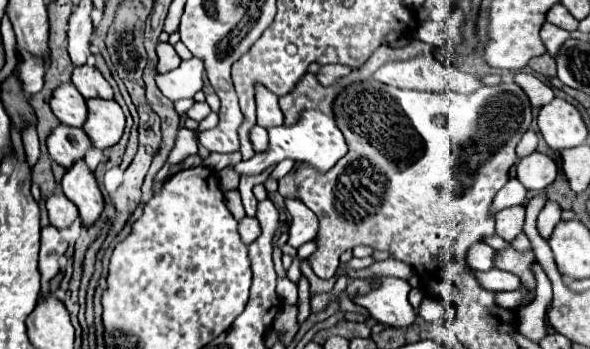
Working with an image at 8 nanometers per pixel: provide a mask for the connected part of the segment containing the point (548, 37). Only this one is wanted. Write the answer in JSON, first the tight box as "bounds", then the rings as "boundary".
{"bounds":[541,22,569,58],"boundary":[[[545,22],[543,30],[541,30],[541,38],[543,38],[543,42],[545,42],[547,52],[551,54],[551,58],[557,58],[561,46],[569,40],[569,32],[561,30],[561,28],[555,28],[549,22]]]}

